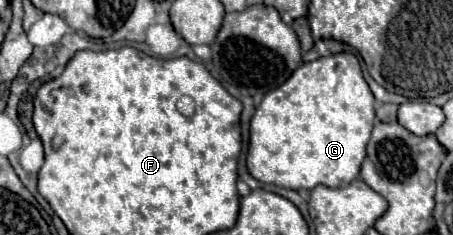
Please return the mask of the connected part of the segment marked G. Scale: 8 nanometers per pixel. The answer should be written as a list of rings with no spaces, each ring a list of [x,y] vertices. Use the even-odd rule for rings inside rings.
[[[334,53],[316,61],[302,63],[284,85],[268,91],[250,121],[250,147],[246,165],[252,177],[286,189],[314,189],[316,185],[346,187],[360,173],[366,157],[374,115],[374,95],[362,77],[358,59],[352,53]]]

